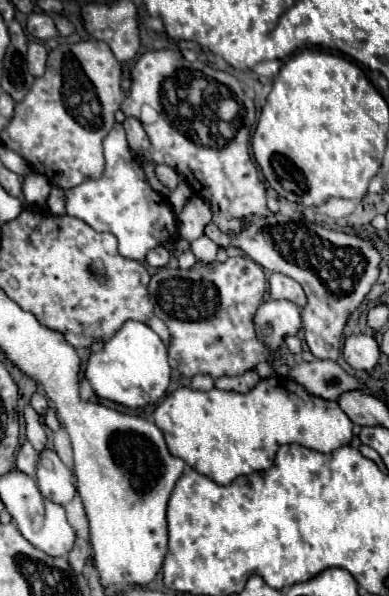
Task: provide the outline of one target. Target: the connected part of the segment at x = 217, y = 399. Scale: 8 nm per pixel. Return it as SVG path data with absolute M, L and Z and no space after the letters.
M277 376L259 380L257 386L245 394L227 392L219 388L211 388L207 392L193 390L189 386L177 388L173 390L173 394L167 394L167 398L155 408L153 418L165 436L171 456L185 460L185 464L189 464L193 470L197 470L207 478L213 480L219 478L217 480L219 484L231 484L237 476L271 468L275 452L281 444L301 444L309 450L329 454L341 446L347 446L354 436L353 422L347 418L347 414L339 408L337 402L321 400L319 396L309 394L293 378L277 378Z

